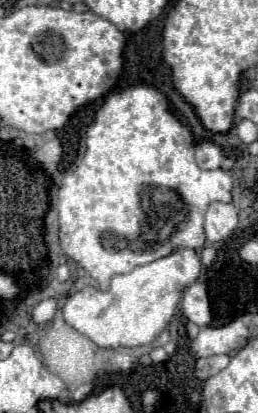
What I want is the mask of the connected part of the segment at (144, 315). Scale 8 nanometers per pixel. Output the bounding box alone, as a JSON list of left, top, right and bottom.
[65,250,201,348]

